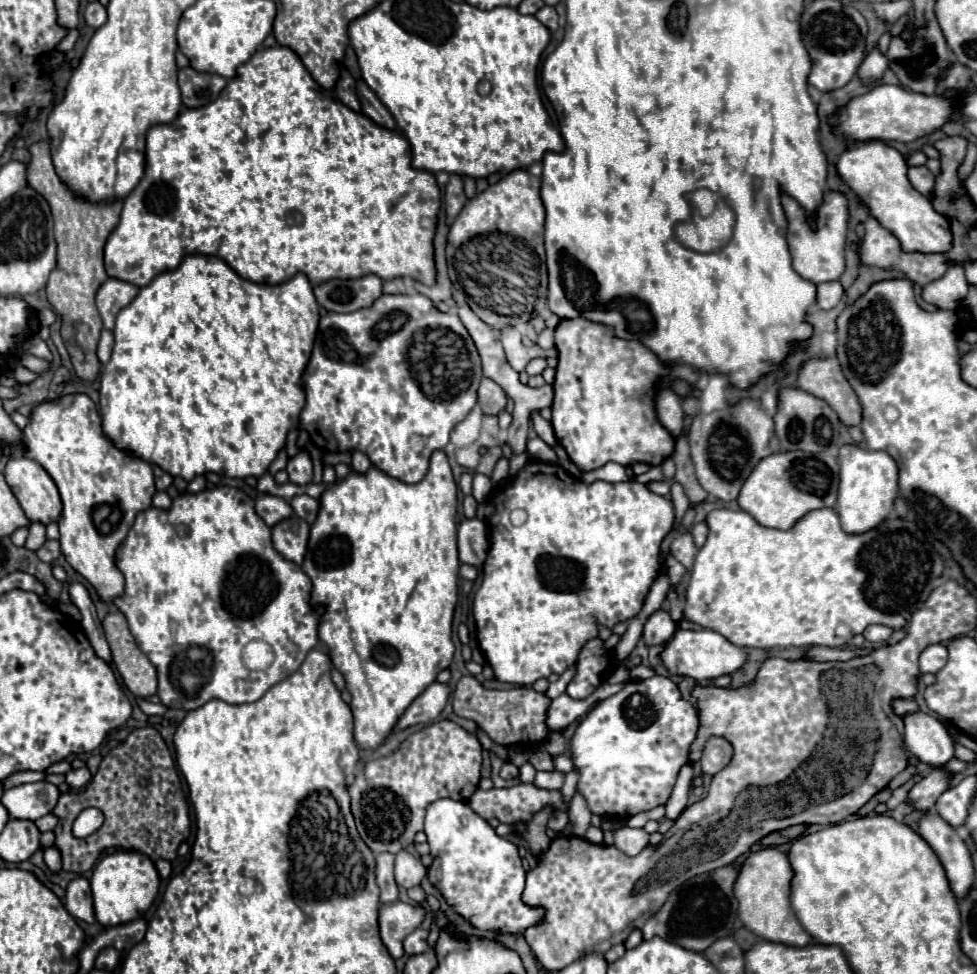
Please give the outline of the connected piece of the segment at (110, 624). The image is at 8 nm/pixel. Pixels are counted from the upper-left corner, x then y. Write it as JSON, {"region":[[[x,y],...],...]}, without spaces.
{"region":[[[111,609],[103,619],[103,631],[111,647],[113,663],[123,677],[127,689],[137,697],[149,697],[157,693],[157,671],[143,651],[135,645],[135,639],[127,627],[125,617]]]}

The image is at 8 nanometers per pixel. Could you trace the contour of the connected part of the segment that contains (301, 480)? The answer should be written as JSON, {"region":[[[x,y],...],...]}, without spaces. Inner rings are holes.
{"region":[[[299,451],[295,457],[289,457],[287,473],[289,473],[291,483],[297,483],[297,485],[311,483],[311,477],[313,477],[311,455],[307,451]]]}

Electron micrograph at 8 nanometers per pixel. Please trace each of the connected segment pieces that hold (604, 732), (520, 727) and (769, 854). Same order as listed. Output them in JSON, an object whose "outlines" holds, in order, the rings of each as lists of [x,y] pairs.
{"outlines":[[[[649,677],[641,681],[629,681],[623,689],[605,701],[599,701],[591,713],[579,723],[571,739],[571,757],[581,771],[577,789],[589,803],[591,813],[601,817],[631,817],[641,811],[649,811],[657,805],[665,805],[679,769],[689,761],[689,745],[695,741],[699,727],[695,707],[681,697],[679,687],[669,677]]],[[[473,675],[461,677],[453,693],[453,711],[459,717],[475,721],[495,743],[499,745],[539,745],[549,737],[547,727],[547,709],[551,699],[545,693],[537,693],[533,687],[515,687],[515,689],[485,689]]],[[[765,847],[761,851],[753,851],[747,855],[747,859],[743,861],[737,881],[733,883],[733,893],[739,901],[739,919],[741,923],[757,933],[761,939],[767,941],[777,941],[777,943],[785,943],[785,945],[793,945],[793,947],[805,947],[809,943],[813,943],[811,935],[801,927],[801,923],[797,921],[793,909],[789,907],[789,885],[791,885],[791,865],[785,853],[773,849],[773,847]]]]}

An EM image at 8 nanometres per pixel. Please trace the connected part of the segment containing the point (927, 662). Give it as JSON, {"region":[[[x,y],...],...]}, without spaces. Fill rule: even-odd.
{"region":[[[929,645],[919,657],[921,673],[937,673],[947,663],[947,647],[945,645]]]}

